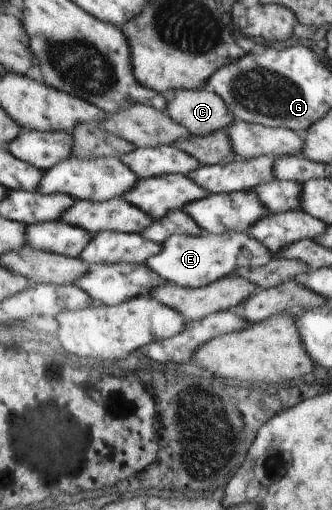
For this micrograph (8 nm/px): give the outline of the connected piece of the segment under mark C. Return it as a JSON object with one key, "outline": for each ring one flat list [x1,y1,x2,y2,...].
{"outline":[[205,89,175,90,175,97,167,102,166,112,171,119,183,124,193,136,226,130,236,119,219,95]]}

